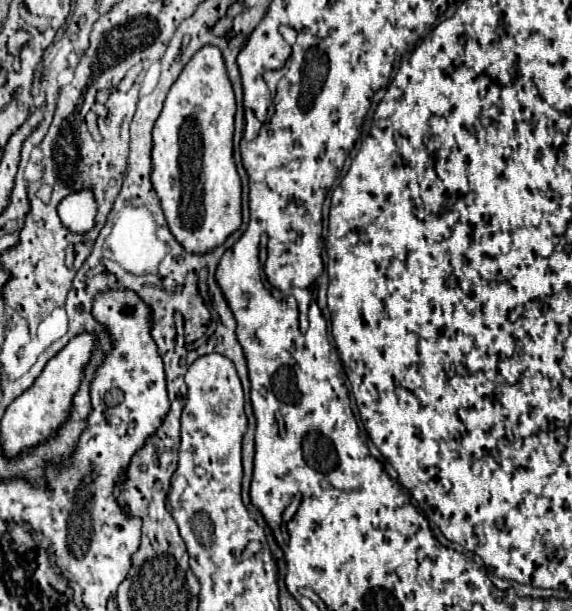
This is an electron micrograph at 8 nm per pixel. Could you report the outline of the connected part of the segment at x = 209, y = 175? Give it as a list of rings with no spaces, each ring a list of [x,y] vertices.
[[[203,46],[171,86],[163,112],[153,126],[151,184],[159,196],[171,234],[191,254],[207,254],[221,246],[241,226],[241,180],[233,162],[235,96],[225,72],[221,52]]]

